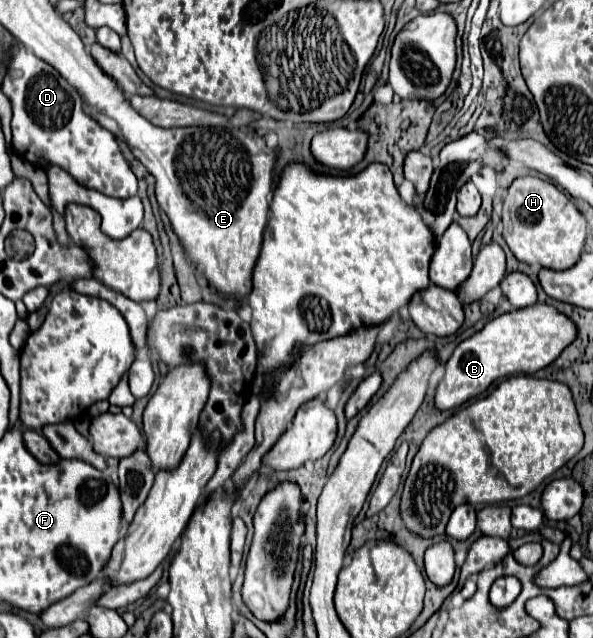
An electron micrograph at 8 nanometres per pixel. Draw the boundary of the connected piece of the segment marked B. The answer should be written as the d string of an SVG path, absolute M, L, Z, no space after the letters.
M543 303L499 315L455 347L455 353L445 363L445 375L435 391L435 407L439 411L461 407L465 401L481 395L501 377L535 373L553 363L573 339L575 325L571 319L565 319L565 315Z

